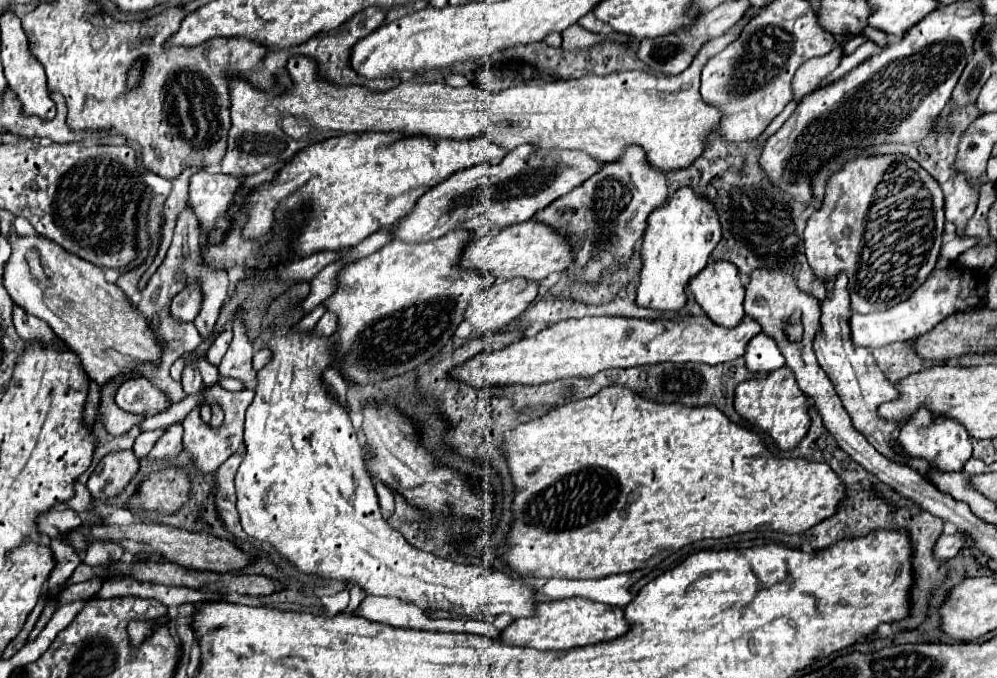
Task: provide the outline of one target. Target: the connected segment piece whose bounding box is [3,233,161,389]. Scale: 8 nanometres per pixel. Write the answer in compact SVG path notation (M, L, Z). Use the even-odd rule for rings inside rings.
M13 233L13 235L7 237L7 241L11 245L11 257L5 263L3 287L7 289L9 297L15 301L15 305L25 307L27 313L49 323L53 333L59 335L81 357L85 373L99 385L99 389L103 389L107 383L117 381L117 379L127 381L127 379L139 377L139 365L141 363L151 363L151 365L161 363L161 343L157 341L157 335L151 331L143 313L135 305L129 303L125 293L117 285L111 285L111 283L105 281L103 269L89 265L87 261L81 261L79 257L75 257L71 253L65 253L65 249L61 249L53 241L39 237L39 235L37 237L19 237L19 235ZM27 251L39 253L43 271L47 275L45 283L33 279L29 265L25 261Z

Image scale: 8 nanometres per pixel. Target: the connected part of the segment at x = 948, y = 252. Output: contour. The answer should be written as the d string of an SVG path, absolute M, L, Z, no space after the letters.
M953 237L949 243L945 243L943 247L941 247L941 257L945 259L945 261L953 261L953 259L957 259L963 251L967 251L967 249L971 249L971 247L975 247L977 245L977 239L975 237Z

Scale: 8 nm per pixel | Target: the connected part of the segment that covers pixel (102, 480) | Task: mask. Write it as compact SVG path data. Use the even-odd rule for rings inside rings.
M133 451L111 453L99 463L99 467L89 477L87 489L93 499L105 503L109 497L119 495L125 489L125 485L131 481L137 469L139 461Z

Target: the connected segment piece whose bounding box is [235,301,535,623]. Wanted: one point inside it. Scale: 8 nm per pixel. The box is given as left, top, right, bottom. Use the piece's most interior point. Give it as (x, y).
(302, 486)

